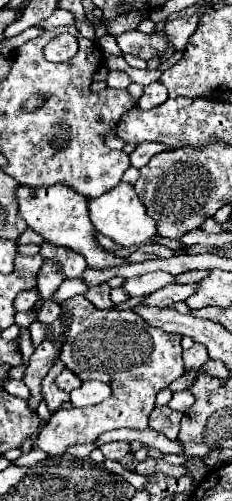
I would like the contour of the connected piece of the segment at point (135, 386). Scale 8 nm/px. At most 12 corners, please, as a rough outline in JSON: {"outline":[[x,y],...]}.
{"outline":[[65,300],[59,358],[113,392],[60,409],[47,456],[107,430],[145,430],[157,392],[185,372],[181,336],[133,310]]}

